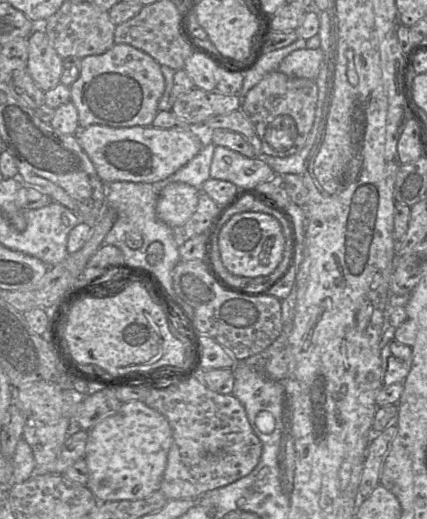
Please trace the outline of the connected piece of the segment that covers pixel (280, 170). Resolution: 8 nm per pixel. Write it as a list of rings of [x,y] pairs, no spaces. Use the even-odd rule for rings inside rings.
[[[326,111],[322,114],[321,120],[314,120],[313,127],[308,134],[305,146],[303,149],[296,154],[287,157],[274,157],[261,154],[256,158],[264,161],[269,165],[277,175],[284,174],[299,174],[301,175],[304,170],[305,161],[308,154],[317,139],[319,134],[319,126],[324,127],[326,123]]]

